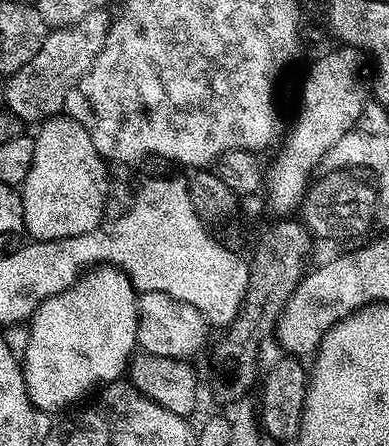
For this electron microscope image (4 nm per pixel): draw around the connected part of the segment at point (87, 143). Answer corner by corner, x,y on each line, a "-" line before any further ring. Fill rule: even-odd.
70,115
53,116
49,120
42,121
38,128
39,132
34,133
33,166
29,166
29,174
21,185
23,227
26,235
32,241
42,242
89,234
94,228
100,227
105,220
103,203
107,197
109,183
108,165
97,150
97,146
93,146
93,138
89,138
85,126
71,119

